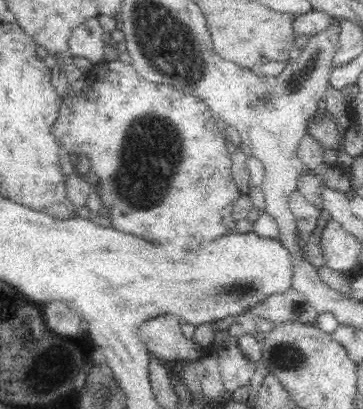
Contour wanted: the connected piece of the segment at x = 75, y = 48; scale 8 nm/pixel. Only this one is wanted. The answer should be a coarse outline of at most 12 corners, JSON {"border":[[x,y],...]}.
{"border":[[97,16],[75,26],[70,57],[102,62],[104,30]]}

